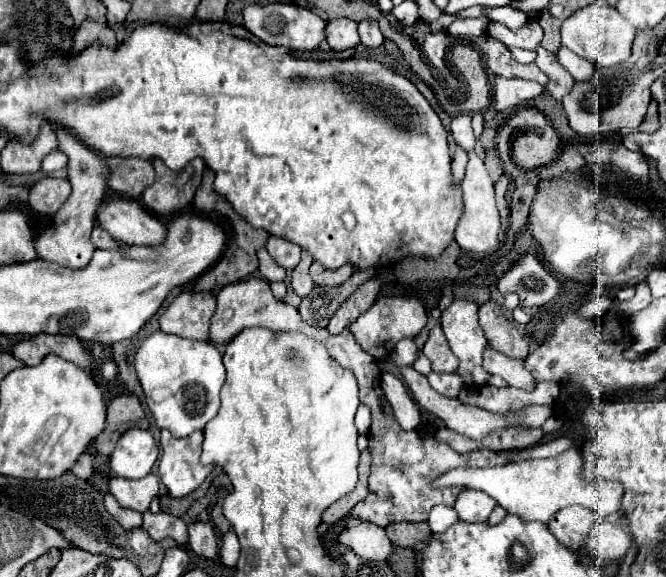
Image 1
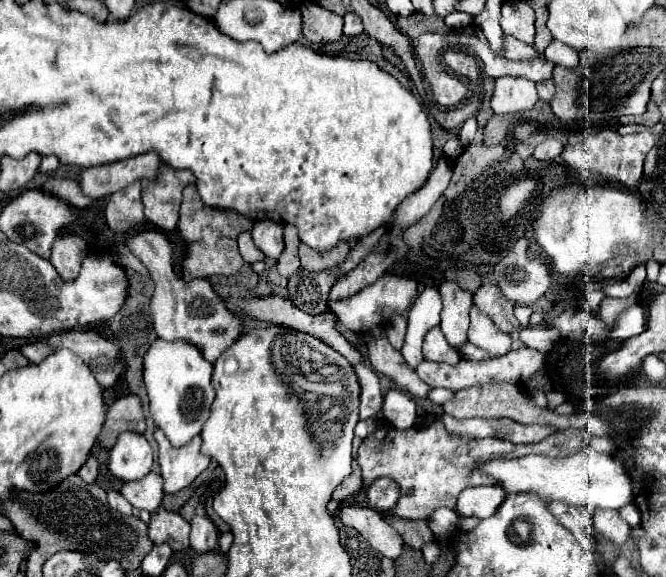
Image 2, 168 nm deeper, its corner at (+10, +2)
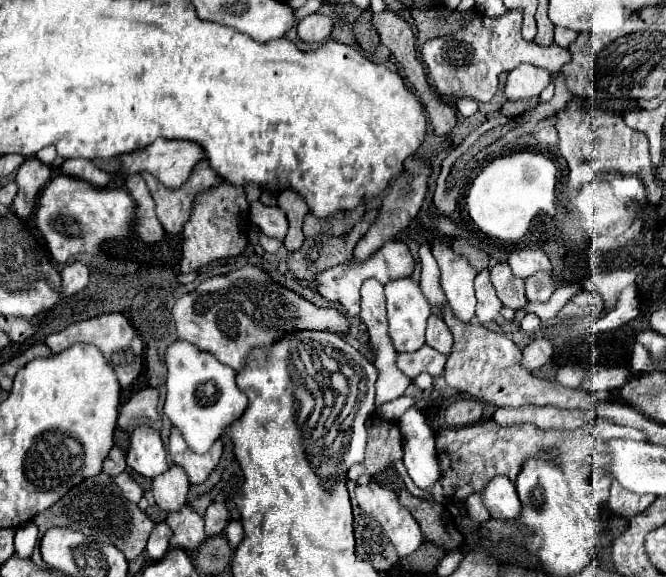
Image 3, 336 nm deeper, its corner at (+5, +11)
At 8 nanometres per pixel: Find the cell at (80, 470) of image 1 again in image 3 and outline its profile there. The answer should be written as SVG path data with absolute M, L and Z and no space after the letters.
M112 447L108 457L104 459L102 465L102 473L106 473L108 477L116 477L118 473L122 473L126 469L126 461L124 461L124 453L118 447Z

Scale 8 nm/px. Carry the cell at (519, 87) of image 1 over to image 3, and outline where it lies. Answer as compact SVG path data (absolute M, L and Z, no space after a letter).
M518 65L508 73L504 95L506 99L532 99L542 93L542 89L550 83L550 73L538 69L534 65Z

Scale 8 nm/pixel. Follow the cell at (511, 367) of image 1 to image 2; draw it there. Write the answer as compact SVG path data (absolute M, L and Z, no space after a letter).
M471 306L471 326L469 326L469 340L479 346L485 348L487 352L491 352L493 356L503 356L511 350L511 338L497 330L497 326L493 324L493 320L485 314L481 314L481 310L477 310L477 306Z

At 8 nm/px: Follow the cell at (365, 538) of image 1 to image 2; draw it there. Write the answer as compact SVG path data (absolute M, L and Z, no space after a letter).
M343 506L341 508L341 522L347 528L355 528L375 550L379 550L387 558L399 558L405 544L401 534L389 526L383 514L373 508L363 506Z

